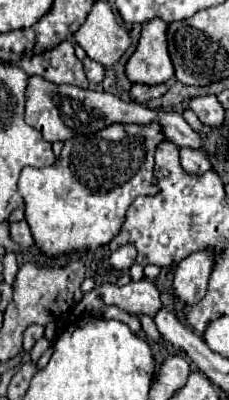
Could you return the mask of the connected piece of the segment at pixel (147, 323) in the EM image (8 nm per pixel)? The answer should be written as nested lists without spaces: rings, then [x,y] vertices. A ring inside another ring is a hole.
[[[139,315],[137,317],[141,322],[142,330],[145,332],[146,336],[151,338],[153,341],[158,342],[161,339],[161,336],[153,319],[147,315]]]

